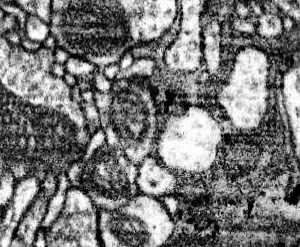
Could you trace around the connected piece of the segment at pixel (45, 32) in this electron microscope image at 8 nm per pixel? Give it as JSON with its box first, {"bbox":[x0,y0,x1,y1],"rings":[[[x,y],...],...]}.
{"bbox":[25,16,49,44],"rings":[[[29,16],[25,32],[27,32],[29,40],[43,44],[47,40],[47,36],[49,36],[49,26],[43,20],[37,20],[37,16]]]}

